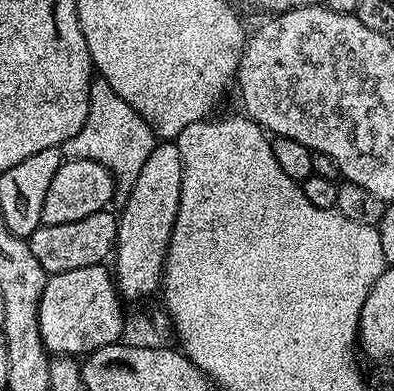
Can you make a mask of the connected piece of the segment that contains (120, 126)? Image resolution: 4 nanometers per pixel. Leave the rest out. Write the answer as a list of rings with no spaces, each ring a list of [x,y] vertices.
[[[99,76],[93,77],[90,88],[90,108],[86,112],[86,124],[82,124],[82,132],[78,136],[70,136],[62,147],[65,159],[85,158],[102,164],[116,179],[116,185],[121,191],[131,190],[134,180],[138,180],[138,172],[142,172],[142,164],[146,164],[146,156],[150,156],[153,146],[158,139],[151,128],[106,84],[106,80]]]

